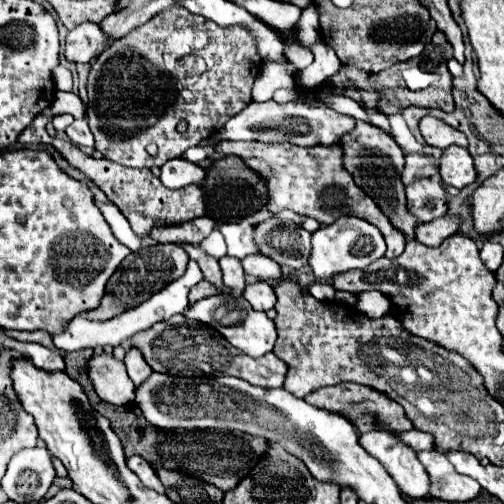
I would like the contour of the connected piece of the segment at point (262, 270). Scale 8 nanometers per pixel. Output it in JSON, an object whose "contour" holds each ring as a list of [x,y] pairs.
{"contour":[[[260,253],[244,257],[240,263],[242,263],[242,267],[248,275],[254,275],[258,279],[268,279],[268,277],[278,279],[278,277],[282,277],[280,267],[272,259],[268,259],[266,255],[260,255]]]}

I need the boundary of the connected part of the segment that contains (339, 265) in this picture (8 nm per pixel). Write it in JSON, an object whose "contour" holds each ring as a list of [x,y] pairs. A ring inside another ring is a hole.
{"contour":[[[338,217],[332,225],[322,225],[316,233],[312,233],[312,249],[308,265],[314,269],[314,275],[318,279],[322,277],[328,279],[342,271],[364,269],[376,259],[380,259],[384,253],[386,253],[384,237],[374,225],[358,217]]]}

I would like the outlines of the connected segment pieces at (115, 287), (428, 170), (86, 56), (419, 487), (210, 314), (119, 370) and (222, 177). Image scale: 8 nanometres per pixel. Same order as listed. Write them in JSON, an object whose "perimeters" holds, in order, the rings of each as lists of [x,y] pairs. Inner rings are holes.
{"perimeters":[[[[158,243],[154,247],[148,247],[148,249],[144,249],[144,257],[138,257],[138,255],[130,253],[120,263],[120,267],[112,275],[112,279],[108,281],[106,295],[104,295],[100,307],[96,307],[96,309],[92,309],[92,311],[86,313],[88,319],[106,321],[106,319],[112,319],[112,317],[124,313],[126,309],[132,309],[134,301],[140,303],[140,301],[148,299],[150,295],[154,295],[156,291],[160,291],[164,285],[168,285],[170,281],[178,279],[178,275],[184,275],[186,265],[188,265],[186,251],[182,249],[182,245],[174,245],[174,243],[162,243],[162,245]]],[[[408,153],[406,155],[406,167],[402,171],[404,185],[408,185],[420,177],[432,177],[436,173],[438,173],[438,161],[434,161],[430,155],[426,155],[426,153]]],[[[82,23],[80,27],[68,31],[64,57],[70,63],[90,63],[106,49],[104,31],[96,23]]],[[[368,431],[360,435],[360,445],[386,467],[403,494],[424,498],[430,493],[424,465],[400,437],[388,431]]],[[[218,293],[206,299],[200,299],[198,303],[192,303],[186,311],[184,317],[200,321],[216,329],[228,343],[232,343],[236,349],[250,357],[260,357],[264,353],[270,353],[276,343],[276,327],[274,321],[266,317],[266,313],[254,311],[250,303],[242,295],[232,295],[232,293]]],[[[112,353],[92,355],[86,363],[86,371],[102,401],[112,405],[126,405],[134,401],[134,383],[126,373],[124,361],[118,361]]],[[[228,155],[224,159],[214,161],[206,169],[206,177],[202,181],[204,191],[204,203],[206,203],[206,217],[212,217],[214,221],[226,223],[226,221],[240,221],[256,211],[260,211],[266,203],[266,185],[262,179],[256,179],[248,167],[244,167],[242,159],[236,159],[236,155]]]]}

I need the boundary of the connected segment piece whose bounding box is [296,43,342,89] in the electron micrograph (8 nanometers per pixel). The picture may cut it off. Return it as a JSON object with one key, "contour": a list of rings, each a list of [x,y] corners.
{"contour":[[[316,43],[316,45],[312,45],[310,51],[314,55],[312,65],[298,71],[298,75],[296,75],[296,83],[304,89],[318,87],[320,83],[324,83],[328,77],[332,77],[342,67],[340,59],[336,57],[334,49],[328,43]]]}

